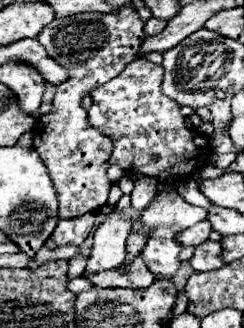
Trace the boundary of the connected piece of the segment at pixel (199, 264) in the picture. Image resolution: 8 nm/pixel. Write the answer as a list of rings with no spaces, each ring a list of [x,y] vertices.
[[[203,242],[195,248],[193,252],[193,258],[189,260],[191,268],[195,272],[209,272],[209,270],[217,270],[223,266],[223,260],[221,260],[221,242]]]

